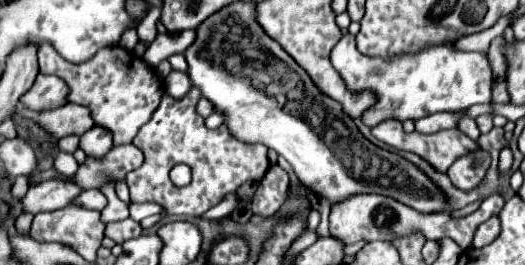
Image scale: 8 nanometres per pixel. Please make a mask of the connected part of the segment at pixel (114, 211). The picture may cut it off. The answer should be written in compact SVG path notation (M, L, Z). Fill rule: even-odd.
M105 184L105 186L101 188L101 192L103 192L103 194L107 196L107 200L109 200L109 204L101 210L101 216L103 216L103 222L105 222L105 224L129 218L129 206L117 198L113 184Z

